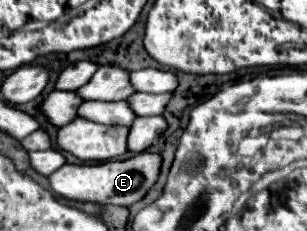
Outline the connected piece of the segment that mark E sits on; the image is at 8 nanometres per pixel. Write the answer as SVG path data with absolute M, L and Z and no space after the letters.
M136 154L128 160L110 160L102 164L64 164L60 170L56 170L48 182L52 190L66 198L76 202L94 202L94 204L112 204L112 206L132 206L134 202L142 200L144 194L156 184L158 172L160 172L160 154Z

